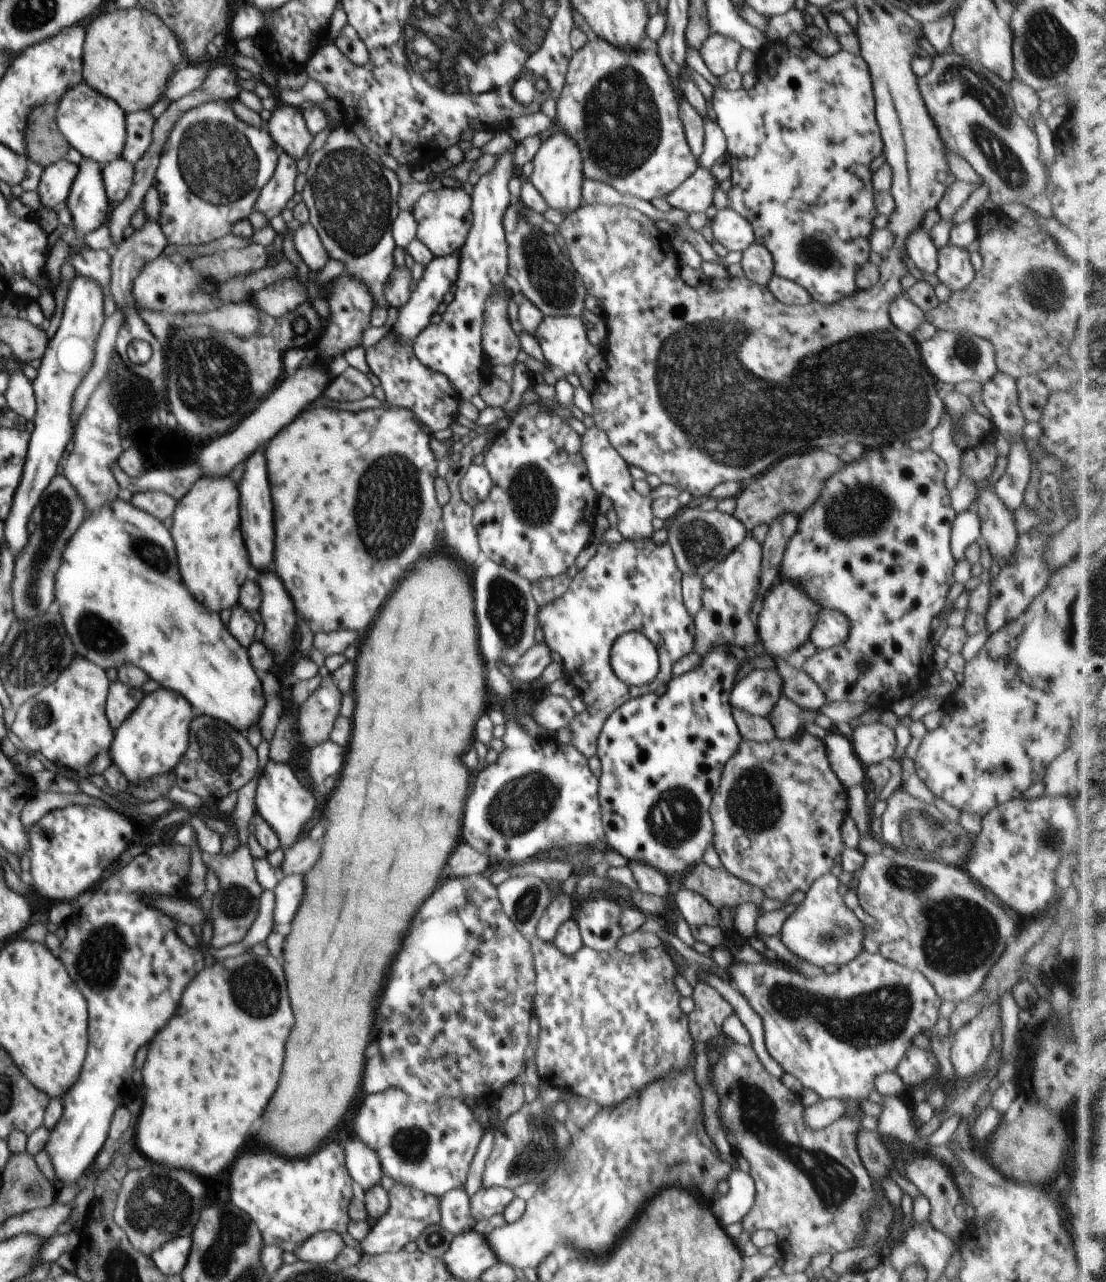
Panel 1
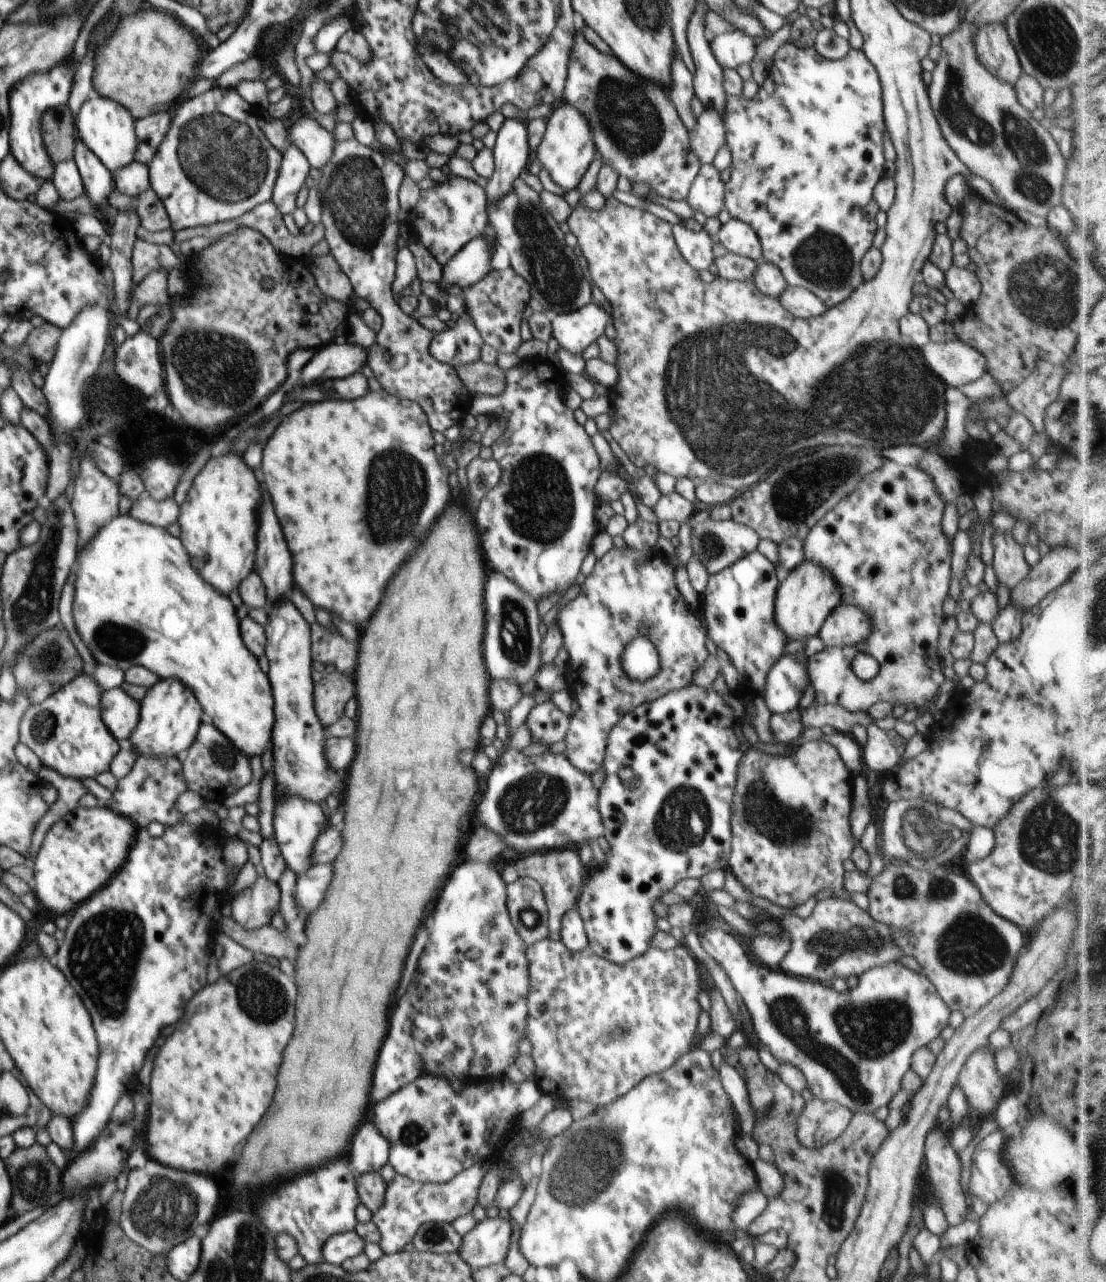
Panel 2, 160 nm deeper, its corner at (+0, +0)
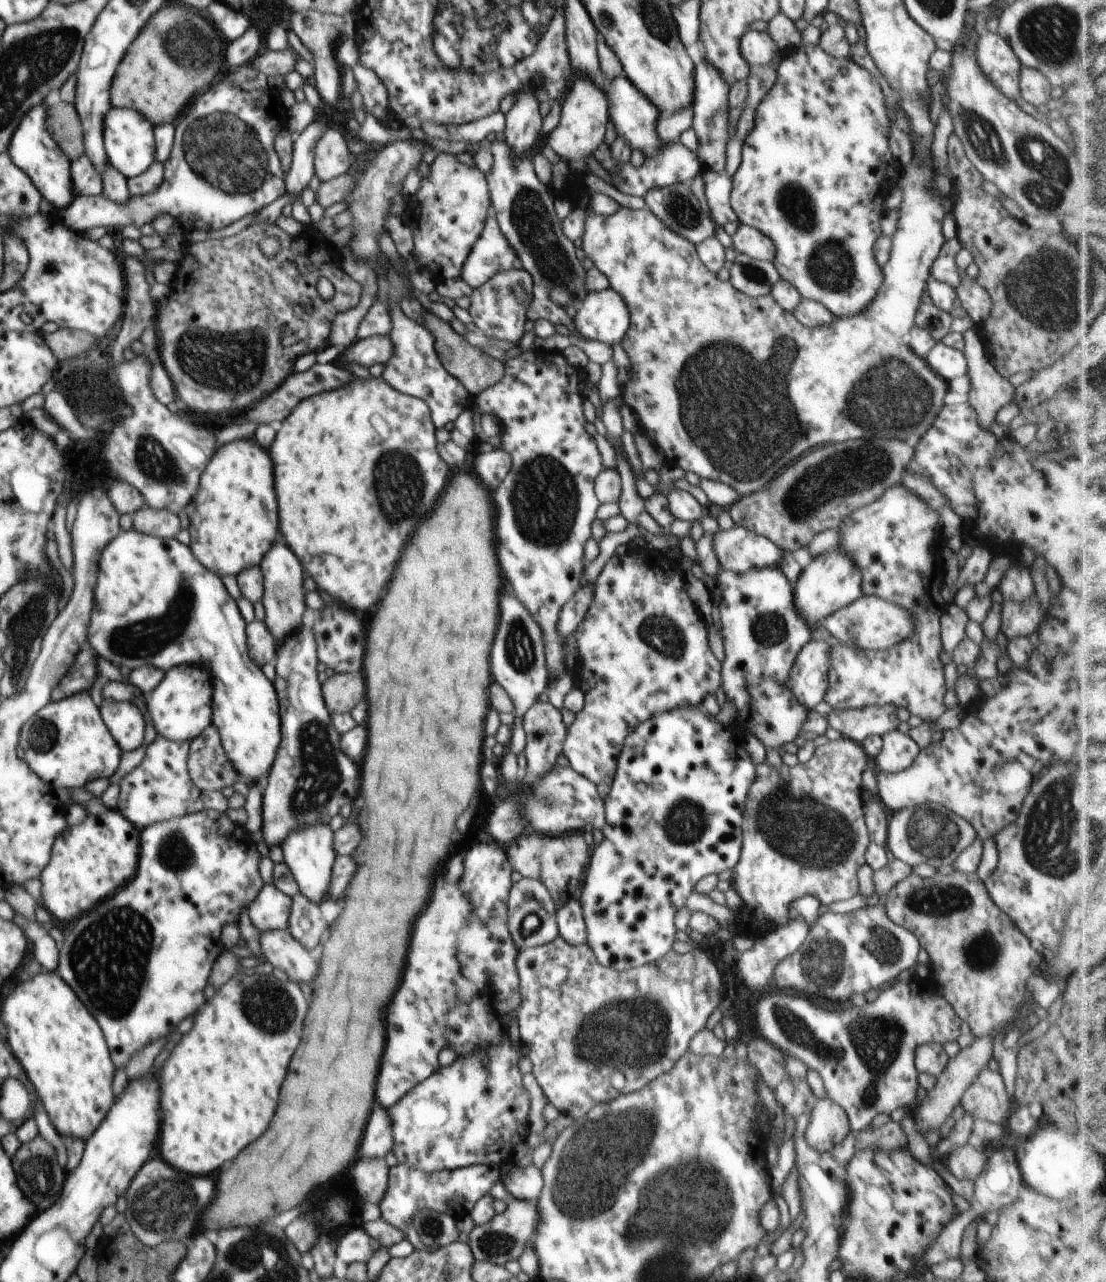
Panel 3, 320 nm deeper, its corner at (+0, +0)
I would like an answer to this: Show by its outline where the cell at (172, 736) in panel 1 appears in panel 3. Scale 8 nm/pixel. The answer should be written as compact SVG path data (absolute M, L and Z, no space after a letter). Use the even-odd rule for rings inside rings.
M181 664L168 669L162 682L146 695L145 702L158 735L168 740L191 742L213 724L213 678L207 664L206 667Z

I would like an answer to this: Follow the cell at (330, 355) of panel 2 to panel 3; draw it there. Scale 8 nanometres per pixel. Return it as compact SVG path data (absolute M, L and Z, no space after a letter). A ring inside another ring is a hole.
M388 335L359 339L338 356L343 363L356 363L367 369L374 364L387 364L395 354L392 339Z

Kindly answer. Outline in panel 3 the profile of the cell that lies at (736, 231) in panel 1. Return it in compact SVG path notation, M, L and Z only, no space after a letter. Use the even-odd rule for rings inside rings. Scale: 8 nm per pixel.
M740 224L732 240L734 250L738 250L739 253L761 261L773 262L775 259L777 250L773 240L770 240L768 236L757 228Z

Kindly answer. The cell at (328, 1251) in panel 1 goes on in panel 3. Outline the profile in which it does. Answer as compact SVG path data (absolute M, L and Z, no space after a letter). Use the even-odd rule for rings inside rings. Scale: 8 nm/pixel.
M353 1226L336 1243L337 1259L348 1265L365 1264L377 1250L383 1248L380 1241L373 1239L363 1227Z

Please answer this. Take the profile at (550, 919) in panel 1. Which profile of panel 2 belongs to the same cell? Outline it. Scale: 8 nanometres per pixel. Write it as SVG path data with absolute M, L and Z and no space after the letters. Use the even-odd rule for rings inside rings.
M547 850L544 852L528 853L516 862L516 870L520 876L528 874L541 884L549 914L549 936L552 940L561 940L561 920L568 911L576 908L583 883L586 881L590 866L582 865L578 858L579 850Z

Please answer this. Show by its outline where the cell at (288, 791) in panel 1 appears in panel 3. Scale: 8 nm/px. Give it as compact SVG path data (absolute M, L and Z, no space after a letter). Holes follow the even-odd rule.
M318 825L299 829L290 833L281 844L283 857L292 876L295 878L299 891L308 900L318 906L327 900L331 885L332 869L336 860L336 851L333 847L333 832L328 825Z

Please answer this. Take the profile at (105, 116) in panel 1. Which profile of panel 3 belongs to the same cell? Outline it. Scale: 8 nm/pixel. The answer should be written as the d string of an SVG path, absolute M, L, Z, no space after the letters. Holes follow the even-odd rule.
M112 107L106 115L103 132L107 160L127 179L146 172L155 160L154 125L138 111L131 108Z

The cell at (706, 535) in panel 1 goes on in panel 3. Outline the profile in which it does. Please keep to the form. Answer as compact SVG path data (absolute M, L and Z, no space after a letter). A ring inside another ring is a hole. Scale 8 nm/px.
M739 526L715 533L713 547L719 566L724 571L737 573L766 567L780 568L785 553L774 541Z

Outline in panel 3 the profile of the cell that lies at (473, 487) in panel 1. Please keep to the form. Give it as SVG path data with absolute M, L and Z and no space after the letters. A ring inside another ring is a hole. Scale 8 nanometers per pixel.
M502 447L480 453L475 462L476 474L491 492L506 478L512 468L510 453Z

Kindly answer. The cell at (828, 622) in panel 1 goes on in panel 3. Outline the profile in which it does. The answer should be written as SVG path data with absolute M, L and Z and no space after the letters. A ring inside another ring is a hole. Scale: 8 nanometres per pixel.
M864 595L838 609L820 624L838 640L866 651L885 651L903 643L915 633L915 620L910 611L895 602L874 595Z

